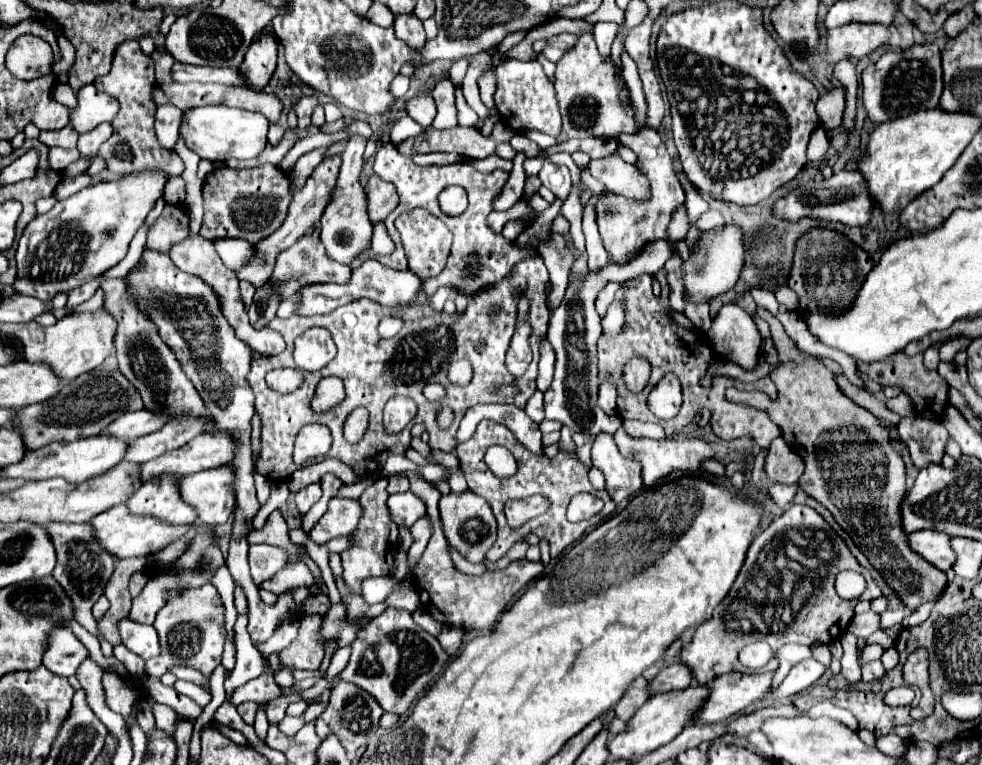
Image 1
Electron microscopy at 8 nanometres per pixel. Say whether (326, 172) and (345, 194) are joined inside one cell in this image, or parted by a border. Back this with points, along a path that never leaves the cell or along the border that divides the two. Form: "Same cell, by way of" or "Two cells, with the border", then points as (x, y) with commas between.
Two cells, with the border (334, 191), (338, 180), (340, 167), (342, 164), (341, 155)

